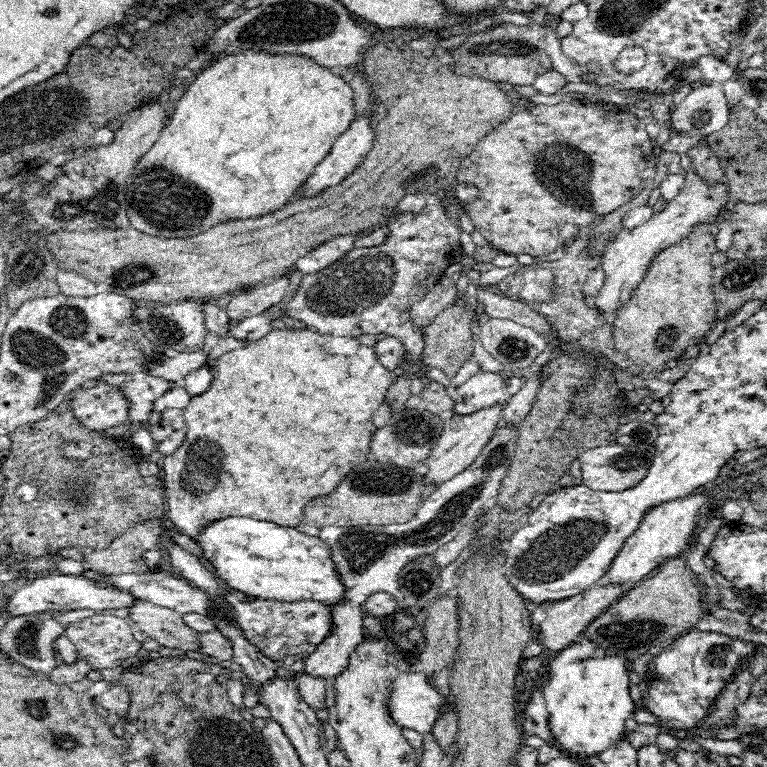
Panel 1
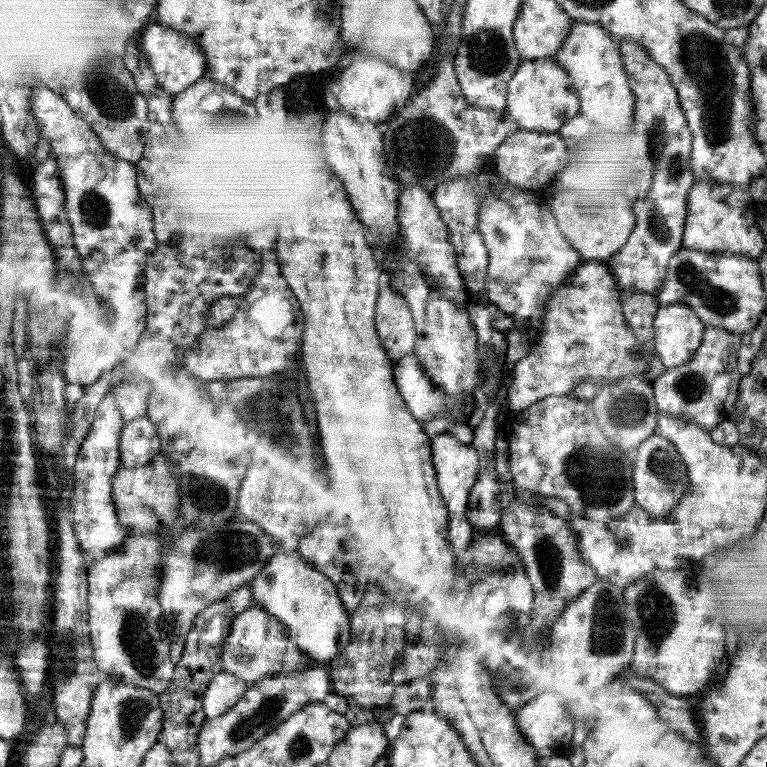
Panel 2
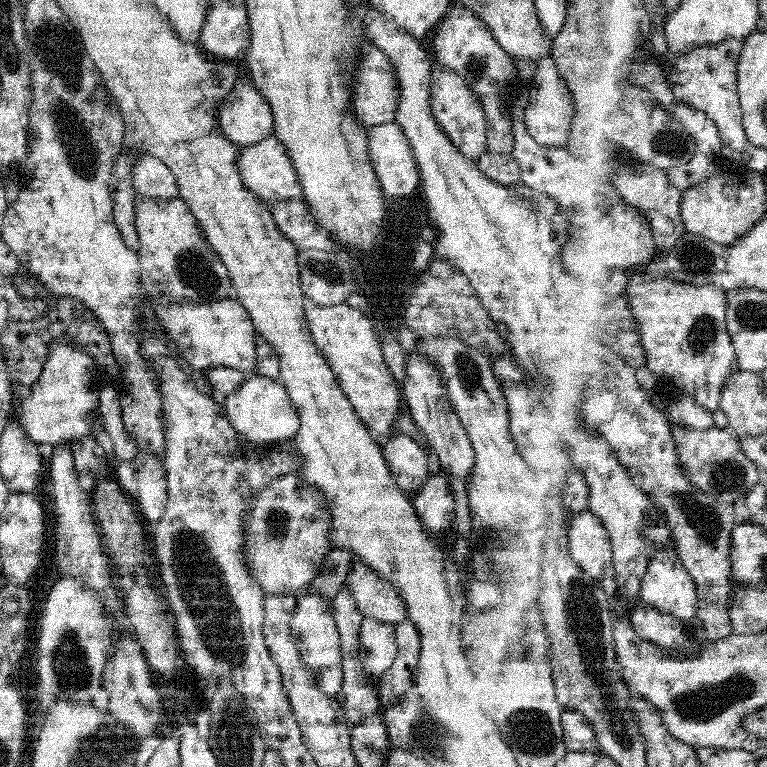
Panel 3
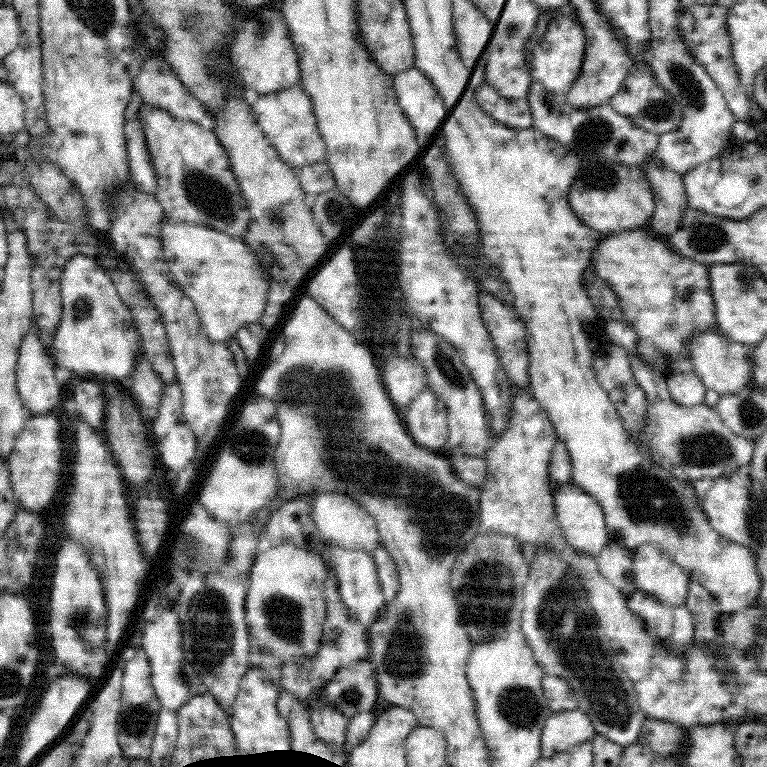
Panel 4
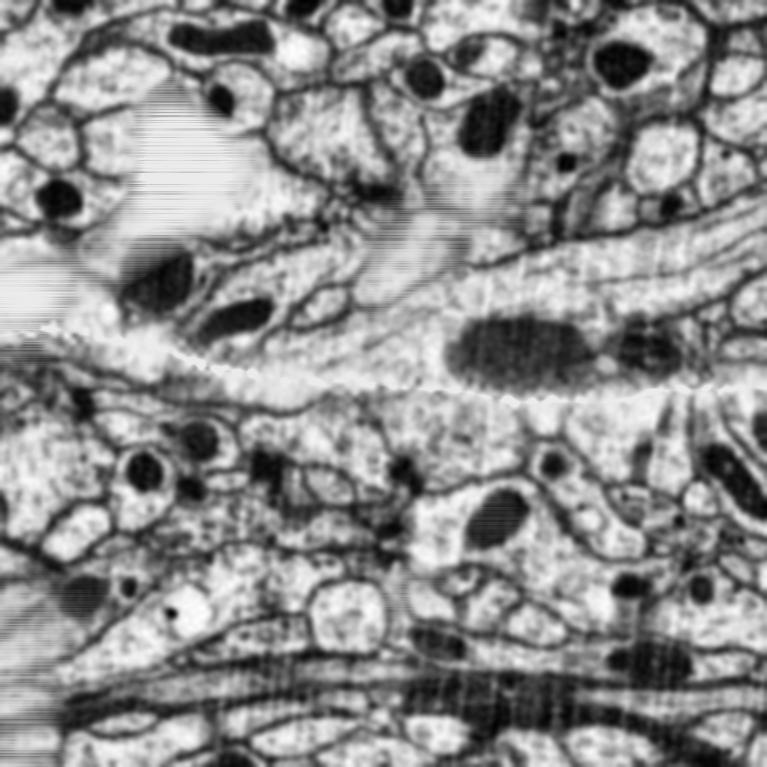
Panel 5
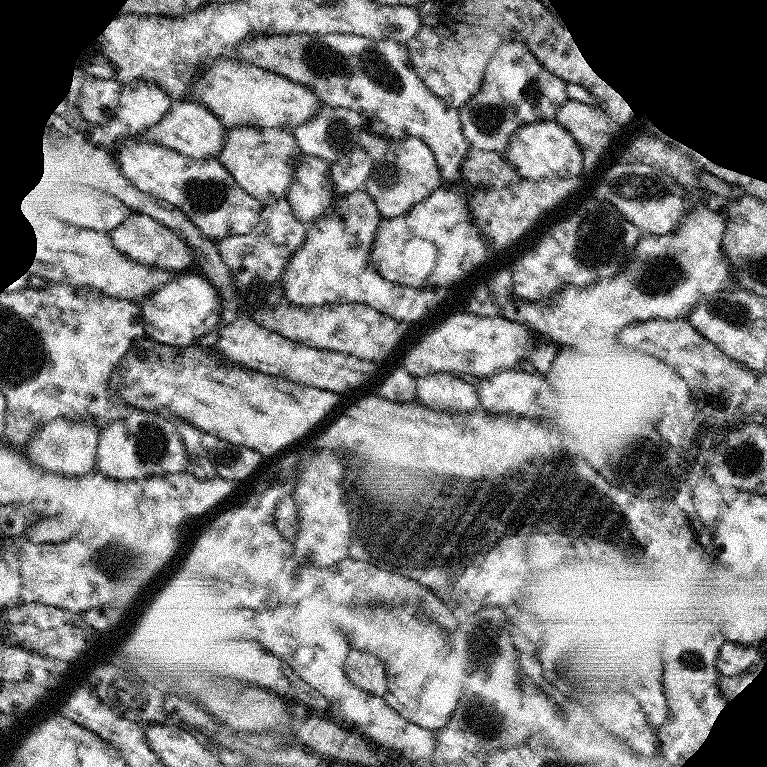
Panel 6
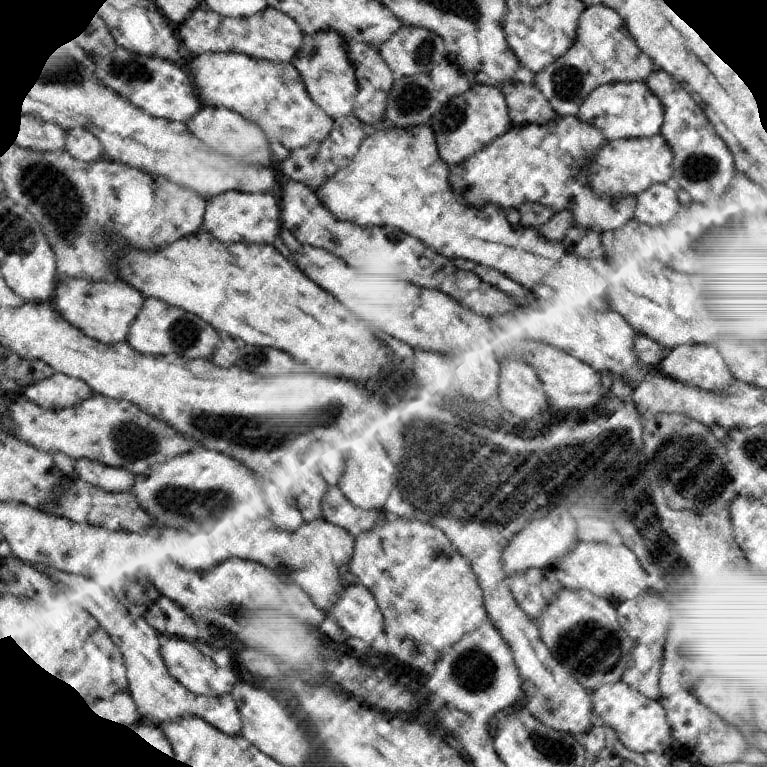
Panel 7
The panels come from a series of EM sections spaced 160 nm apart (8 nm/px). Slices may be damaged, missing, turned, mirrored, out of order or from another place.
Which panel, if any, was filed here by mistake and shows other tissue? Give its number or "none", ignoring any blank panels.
1

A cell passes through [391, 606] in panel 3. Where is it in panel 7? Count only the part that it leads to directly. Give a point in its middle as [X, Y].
[541, 542]

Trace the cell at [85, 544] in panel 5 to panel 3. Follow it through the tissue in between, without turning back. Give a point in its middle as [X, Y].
[246, 117]

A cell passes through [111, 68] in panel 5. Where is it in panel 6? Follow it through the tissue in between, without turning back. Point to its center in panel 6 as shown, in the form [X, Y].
[239, 93]

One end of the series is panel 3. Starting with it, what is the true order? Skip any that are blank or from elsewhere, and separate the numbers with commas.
3, 4, 7, 6, 2, 5

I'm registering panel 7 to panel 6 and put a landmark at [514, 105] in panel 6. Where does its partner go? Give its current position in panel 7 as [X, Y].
[599, 67]

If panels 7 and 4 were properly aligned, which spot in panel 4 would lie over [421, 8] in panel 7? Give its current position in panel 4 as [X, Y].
[676, 80]

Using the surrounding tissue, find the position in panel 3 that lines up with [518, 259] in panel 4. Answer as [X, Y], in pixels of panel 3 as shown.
[524, 316]

